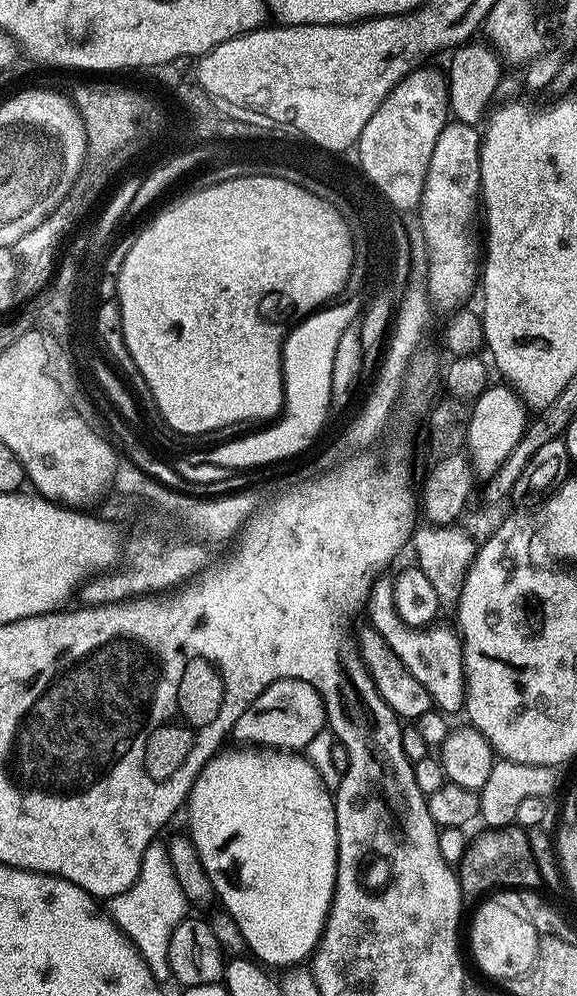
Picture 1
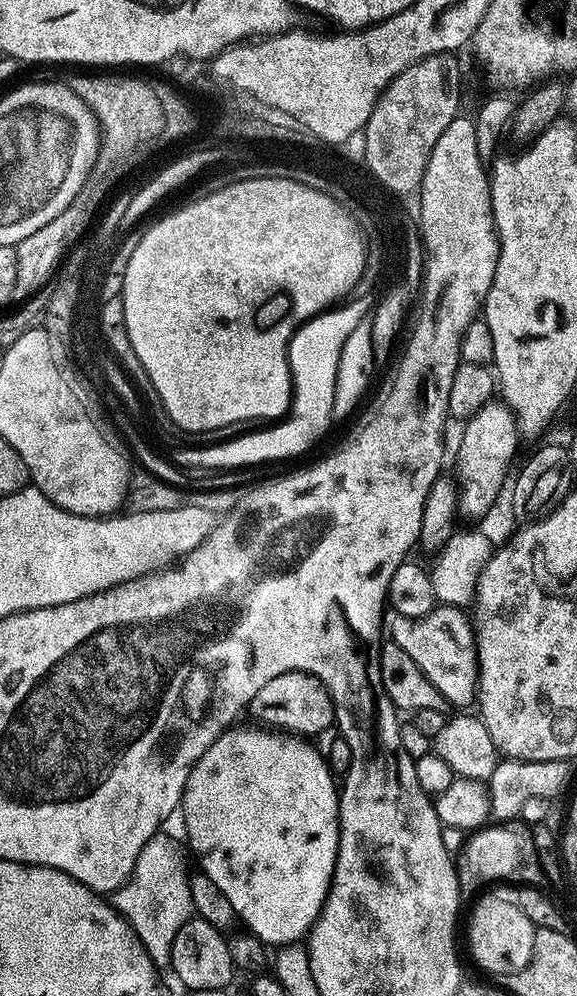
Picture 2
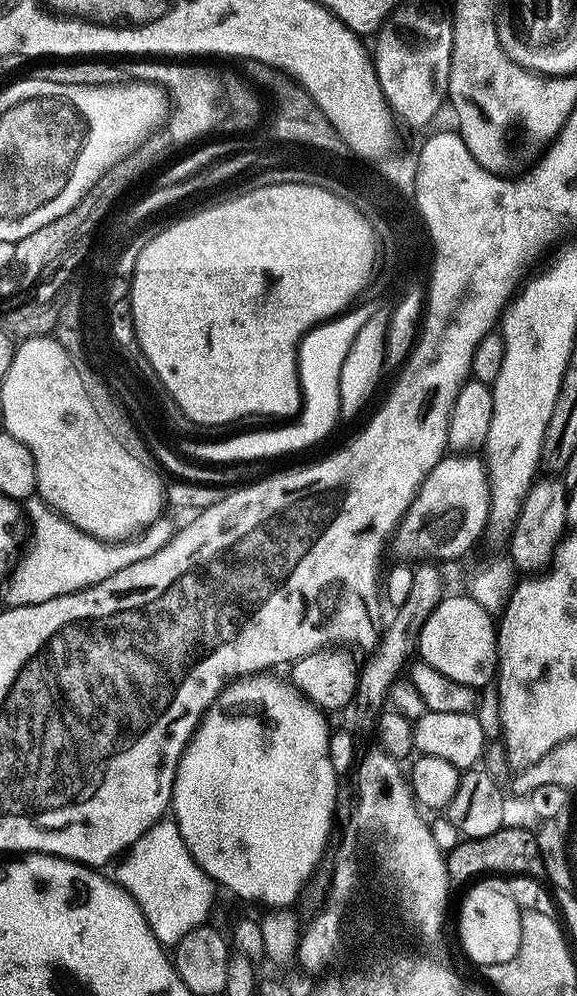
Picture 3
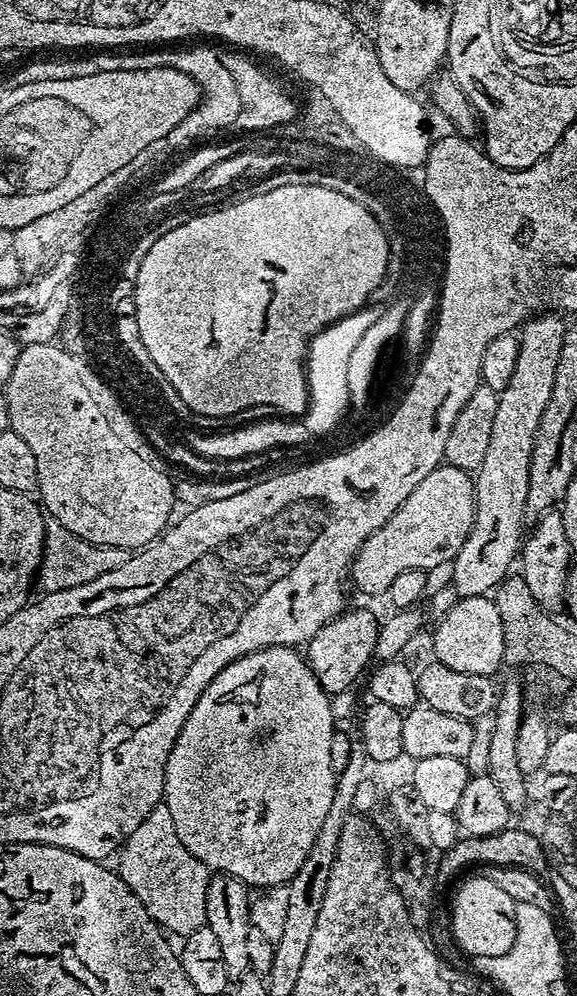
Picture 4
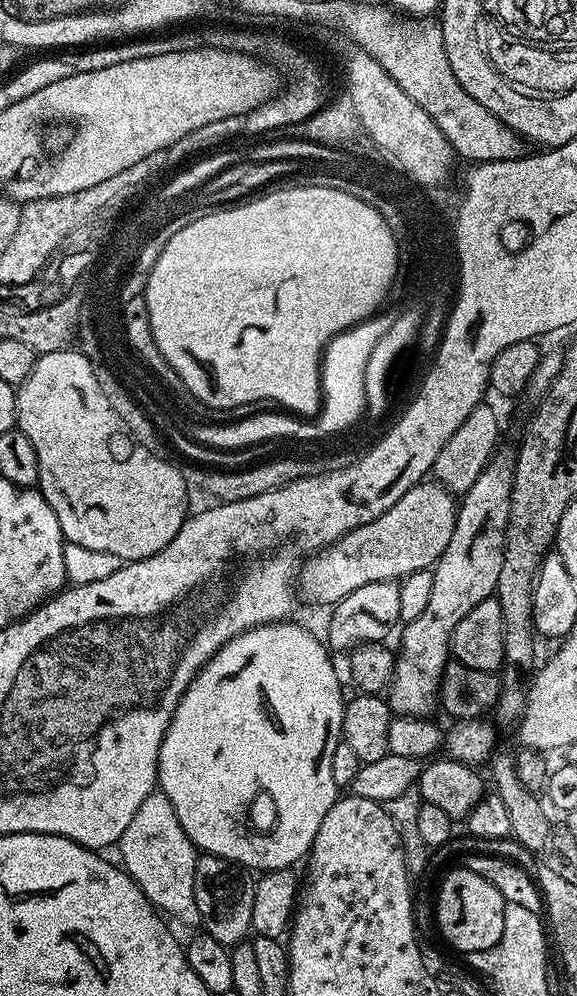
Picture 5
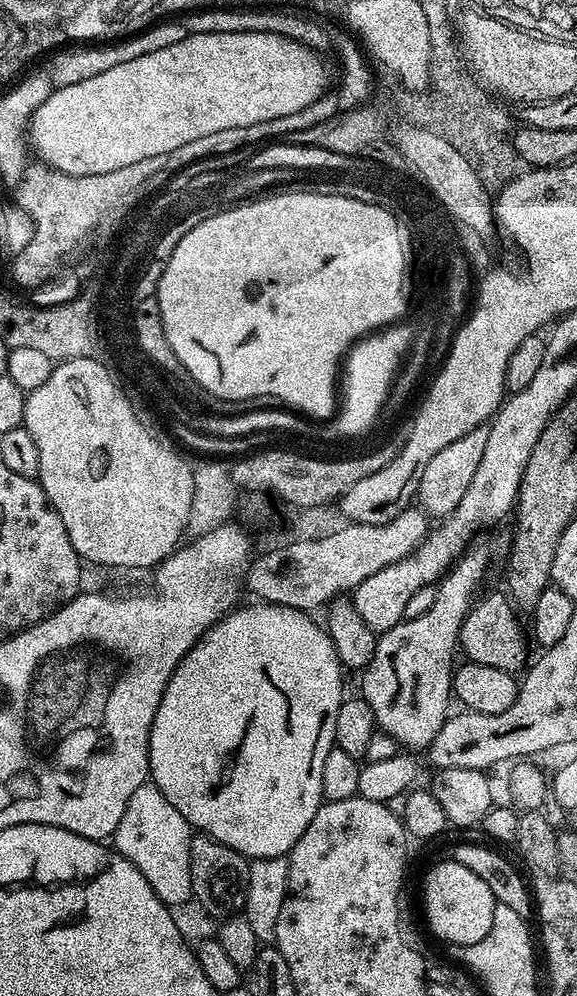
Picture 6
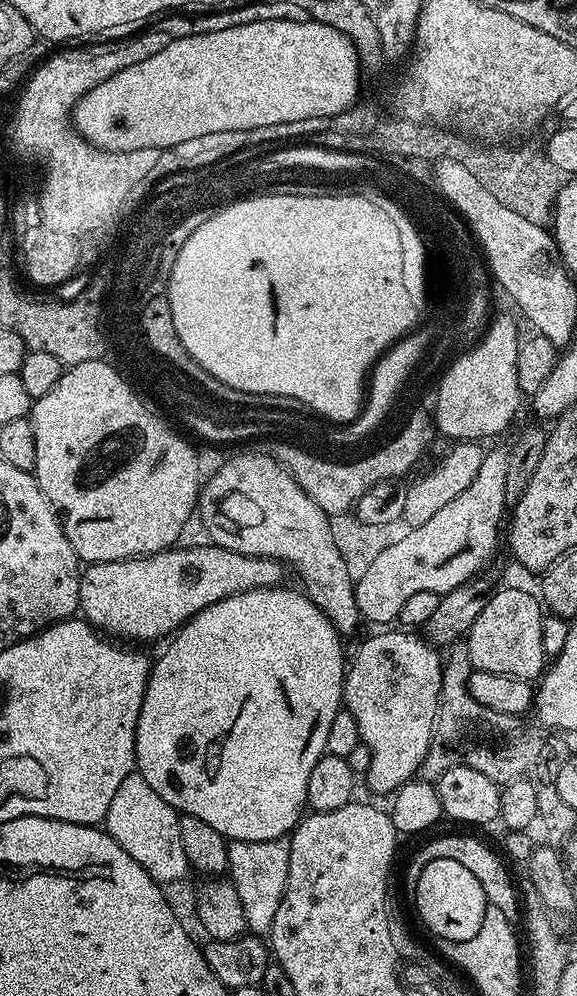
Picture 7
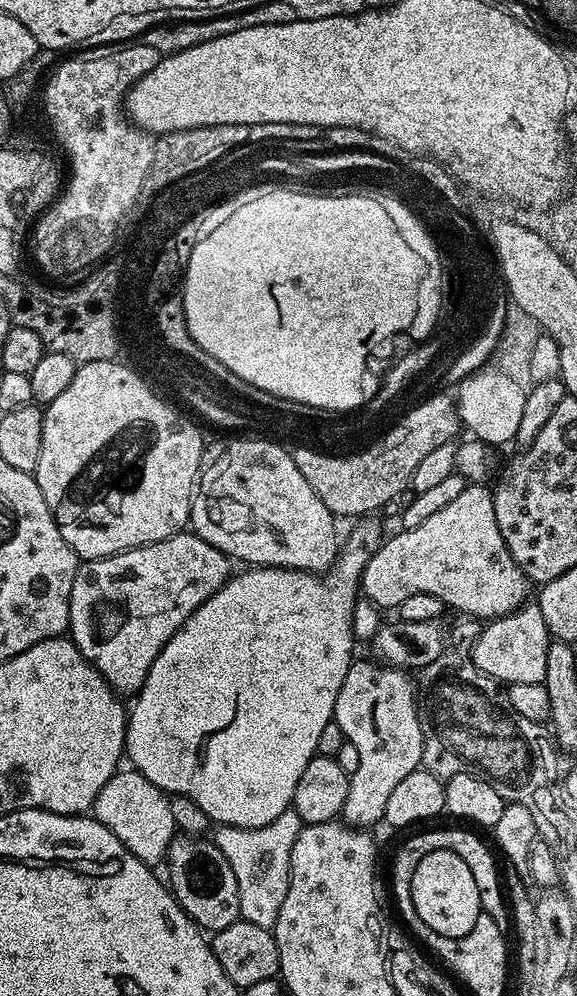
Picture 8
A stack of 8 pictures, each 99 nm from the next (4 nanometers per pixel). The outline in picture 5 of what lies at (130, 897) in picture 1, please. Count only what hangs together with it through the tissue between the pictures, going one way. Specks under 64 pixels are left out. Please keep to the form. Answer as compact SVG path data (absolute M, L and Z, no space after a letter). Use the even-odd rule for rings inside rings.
M151 792L146 802L138 806L130 826L126 826L126 834L122 834L118 851L119 863L128 877L165 917L181 920L184 924L200 920L198 902L194 898L198 849L190 842L186 830L182 830L182 822L178 822L178 814L174 814L174 806L170 806L170 798L166 798L164 792Z

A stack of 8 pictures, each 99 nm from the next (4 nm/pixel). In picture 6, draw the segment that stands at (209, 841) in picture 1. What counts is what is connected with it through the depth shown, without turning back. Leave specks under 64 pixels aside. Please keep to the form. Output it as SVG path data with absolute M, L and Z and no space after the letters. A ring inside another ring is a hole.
M252 602L249 608L243 606L223 616L216 625L182 658L182 662L172 671L170 682L162 694L162 702L158 702L158 714L154 714L154 722L150 726L150 742L148 743L148 774L151 783L156 785L166 799L186 822L191 824L197 833L211 836L218 843L224 843L234 851L252 860L287 857L292 847L304 834L310 820L325 802L322 794L322 765L326 762L326 754L336 743L334 722L338 718L338 706L345 699L344 680L340 677L342 665L332 645L327 631L311 620L307 611L298 608L284 608L280 604Z

